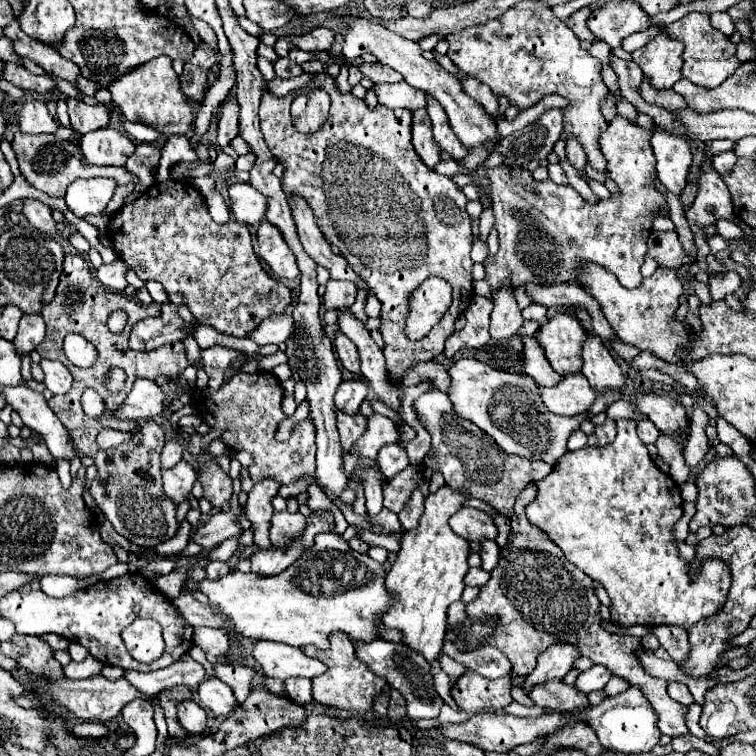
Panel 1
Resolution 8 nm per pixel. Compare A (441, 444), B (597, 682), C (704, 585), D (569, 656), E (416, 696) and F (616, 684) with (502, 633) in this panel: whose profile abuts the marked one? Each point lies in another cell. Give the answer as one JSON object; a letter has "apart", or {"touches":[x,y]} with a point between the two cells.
{"A":{"touches":[518,495]},"B":{"touches":[605,666]},"C":{"touches":[550,538]},"D":{"touches":[548,647]},"E":"apart","F":{"touches":[621,679]}}

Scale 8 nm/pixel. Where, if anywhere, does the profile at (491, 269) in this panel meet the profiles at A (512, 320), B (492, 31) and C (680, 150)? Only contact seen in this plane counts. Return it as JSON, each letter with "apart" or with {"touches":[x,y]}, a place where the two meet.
{"A":{"touches":[498,291]},"B":{"touches":[602,151]},"C":{"touches":[650,144]}}

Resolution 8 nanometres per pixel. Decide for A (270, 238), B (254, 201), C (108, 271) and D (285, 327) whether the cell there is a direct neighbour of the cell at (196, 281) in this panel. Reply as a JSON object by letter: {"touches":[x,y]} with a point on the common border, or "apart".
{"A":{"touches":[277,277]},"B":{"touches":[239,222]},"C":{"touches":[123,260]},"D":{"touches":[257,324]}}

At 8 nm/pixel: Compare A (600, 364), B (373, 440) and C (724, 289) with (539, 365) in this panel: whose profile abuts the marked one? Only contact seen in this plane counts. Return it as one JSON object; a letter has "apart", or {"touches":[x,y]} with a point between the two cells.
{"A":"apart","B":"apart","C":"apart"}

